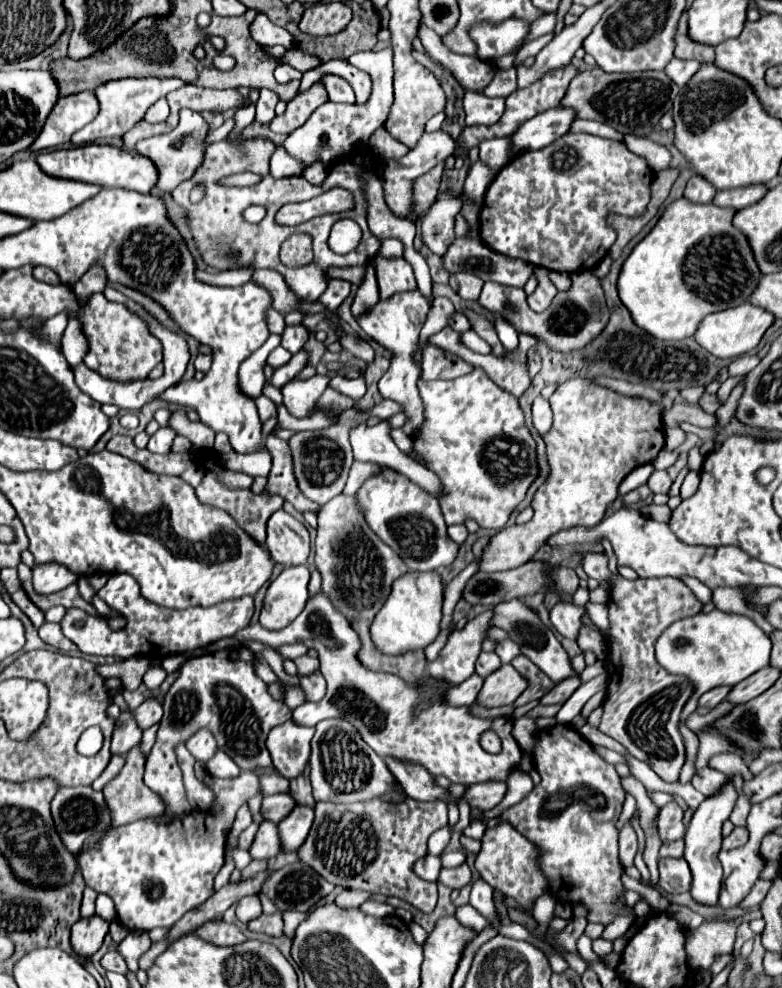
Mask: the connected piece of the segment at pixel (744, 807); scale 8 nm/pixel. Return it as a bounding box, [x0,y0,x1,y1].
[729,792,751,826]

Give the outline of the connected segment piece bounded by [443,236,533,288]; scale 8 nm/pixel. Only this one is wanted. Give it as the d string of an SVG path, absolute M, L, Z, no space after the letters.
M467 236L457 238L451 244L447 256L443 256L443 264L449 272L475 272L485 282L491 280L513 288L523 288L533 274L531 264L503 256L487 248L481 240Z

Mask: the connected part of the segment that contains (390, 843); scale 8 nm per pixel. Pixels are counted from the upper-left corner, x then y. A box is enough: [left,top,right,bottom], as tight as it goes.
[297,798,447,912]

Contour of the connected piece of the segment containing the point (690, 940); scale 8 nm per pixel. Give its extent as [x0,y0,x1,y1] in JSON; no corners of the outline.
[687,922,735,970]

